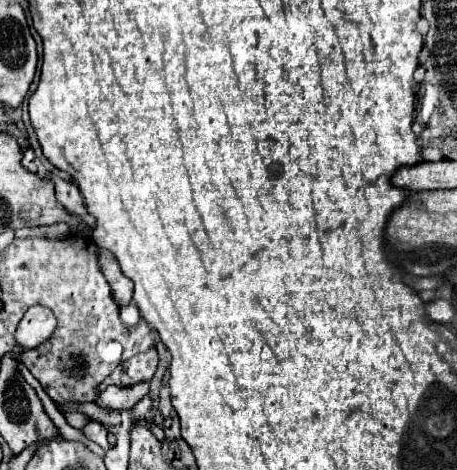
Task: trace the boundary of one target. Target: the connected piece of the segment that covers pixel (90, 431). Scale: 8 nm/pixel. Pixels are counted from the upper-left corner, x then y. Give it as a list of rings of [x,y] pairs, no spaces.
[[[87,422],[87,426],[83,428],[83,434],[89,438],[89,440],[93,440],[93,442],[97,442],[103,450],[109,450],[109,442],[107,442],[107,430],[101,426],[101,424],[97,424],[97,422]]]

